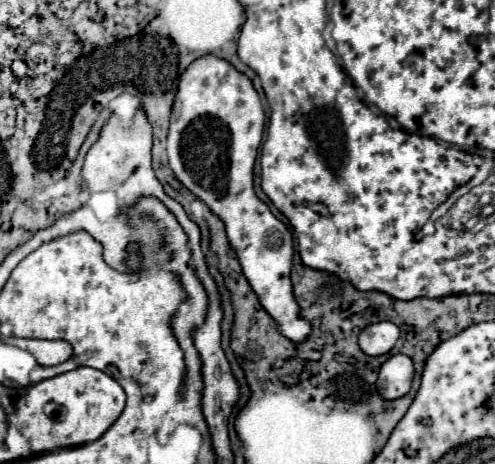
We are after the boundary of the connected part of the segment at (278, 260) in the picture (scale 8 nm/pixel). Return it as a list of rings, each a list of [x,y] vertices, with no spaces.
[[[204,56],[190,64],[180,76],[166,146],[170,168],[176,178],[224,222],[230,246],[238,254],[242,272],[262,308],[274,320],[280,334],[294,346],[300,346],[308,342],[312,328],[292,292],[292,236],[270,208],[258,200],[252,182],[262,132],[264,110],[258,92],[230,62]]]

